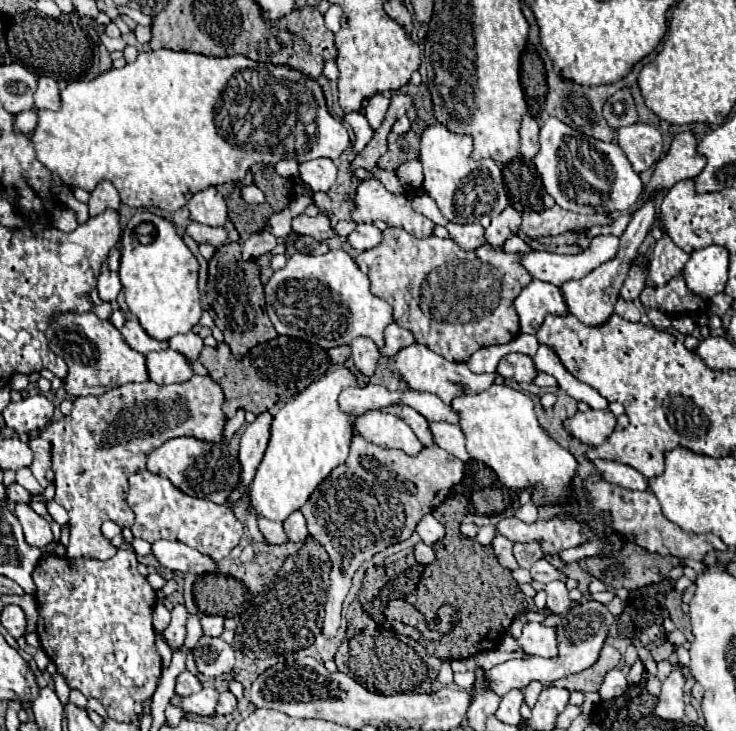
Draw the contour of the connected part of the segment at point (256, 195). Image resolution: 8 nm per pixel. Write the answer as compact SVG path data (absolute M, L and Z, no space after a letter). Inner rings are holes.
M251 185L251 187L241 187L241 195L243 195L243 199L245 199L247 203L263 203L263 201L265 201L263 191L261 191L259 187L255 187L255 185Z

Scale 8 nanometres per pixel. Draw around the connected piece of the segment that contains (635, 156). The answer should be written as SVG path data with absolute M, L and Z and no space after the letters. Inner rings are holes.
M635 123L617 129L617 143L637 173L647 171L663 153L663 137L653 125Z

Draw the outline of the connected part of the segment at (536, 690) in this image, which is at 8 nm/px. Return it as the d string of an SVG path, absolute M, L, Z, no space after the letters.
M531 683L529 687L525 687L525 703L529 705L529 709L533 709L535 707L535 703L537 703L537 699L539 699L539 693L541 693L541 689L543 689L543 685L541 683Z

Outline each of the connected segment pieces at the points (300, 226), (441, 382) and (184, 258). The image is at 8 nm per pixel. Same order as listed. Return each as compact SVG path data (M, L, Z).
M297 215L293 219L293 231L295 233L301 233L301 235L309 235L313 239L319 239L319 241L325 241L329 237L333 237L333 229L331 229L331 223L327 217L323 215L317 215L317 217L307 217L307 215Z
M413 343L401 351L397 351L389 361L387 361L387 369L403 379L407 383L407 387L411 391L417 391L417 393L433 393L437 395L443 403L451 403L453 397L457 395L463 395L465 391L459 387L459 385L467 385L467 391L483 391L485 387L489 387L493 381L495 381L495 373L481 373L481 375L475 375L467 369L465 363L451 363L447 361L445 357L433 353L429 347L425 345L419 345L419 343Z
M137 211L121 235L119 277L127 307L139 319L141 327L155 339L171 339L177 333L189 333L203 313L197 289L199 261L177 235L171 221L151 211Z

